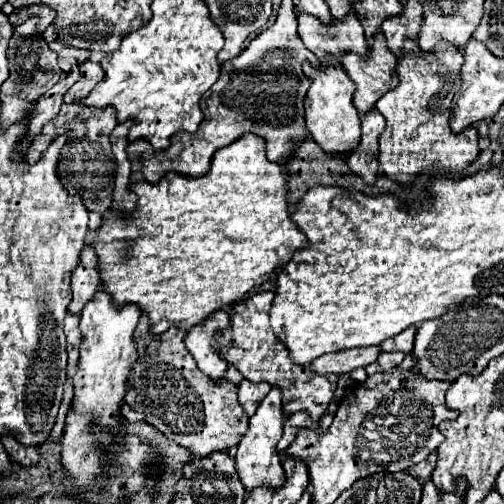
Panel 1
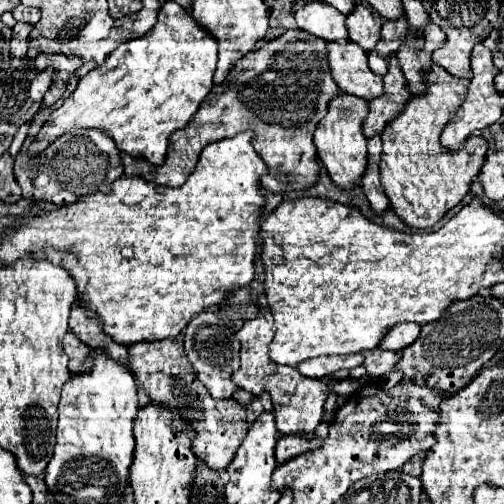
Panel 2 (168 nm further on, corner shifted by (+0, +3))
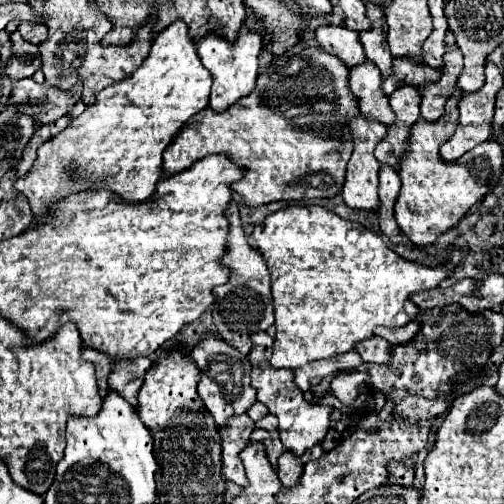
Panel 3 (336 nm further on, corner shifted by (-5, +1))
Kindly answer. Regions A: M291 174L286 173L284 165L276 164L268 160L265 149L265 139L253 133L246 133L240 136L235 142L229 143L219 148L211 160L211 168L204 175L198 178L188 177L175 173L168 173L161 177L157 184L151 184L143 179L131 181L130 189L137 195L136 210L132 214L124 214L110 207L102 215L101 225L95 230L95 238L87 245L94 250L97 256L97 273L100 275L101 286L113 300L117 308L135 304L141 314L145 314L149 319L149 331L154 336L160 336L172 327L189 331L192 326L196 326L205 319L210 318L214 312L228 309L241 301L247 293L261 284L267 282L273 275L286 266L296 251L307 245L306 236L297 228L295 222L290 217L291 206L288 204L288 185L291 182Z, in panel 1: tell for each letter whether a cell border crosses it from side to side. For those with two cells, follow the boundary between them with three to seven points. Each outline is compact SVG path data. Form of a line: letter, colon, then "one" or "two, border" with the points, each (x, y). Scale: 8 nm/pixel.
A: one

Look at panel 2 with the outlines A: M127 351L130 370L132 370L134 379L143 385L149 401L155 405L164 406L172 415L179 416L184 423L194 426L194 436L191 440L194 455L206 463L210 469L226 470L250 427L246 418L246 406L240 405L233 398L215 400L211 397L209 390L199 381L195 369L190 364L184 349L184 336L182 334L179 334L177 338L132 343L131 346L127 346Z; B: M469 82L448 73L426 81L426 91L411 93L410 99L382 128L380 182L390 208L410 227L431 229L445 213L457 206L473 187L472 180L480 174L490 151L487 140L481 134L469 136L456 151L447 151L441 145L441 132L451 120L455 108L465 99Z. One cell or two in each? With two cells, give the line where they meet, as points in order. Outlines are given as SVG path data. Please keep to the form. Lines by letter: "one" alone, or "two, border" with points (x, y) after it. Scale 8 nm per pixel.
A: one
B: one

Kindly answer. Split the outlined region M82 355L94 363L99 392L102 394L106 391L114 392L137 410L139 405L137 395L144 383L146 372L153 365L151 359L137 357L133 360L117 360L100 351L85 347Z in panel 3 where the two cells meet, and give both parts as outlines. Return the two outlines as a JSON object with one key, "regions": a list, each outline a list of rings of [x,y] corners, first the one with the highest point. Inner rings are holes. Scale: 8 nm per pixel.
{"regions":[[[[85,347],[83,348],[82,355],[88,361],[94,363],[99,392],[102,394],[106,393],[109,375],[113,369],[113,358],[95,349]]],[[[137,357],[133,360],[117,360],[113,358],[113,369],[109,375],[107,391],[118,394],[137,410],[137,395],[144,383],[146,372],[153,365],[148,357]]]]}

